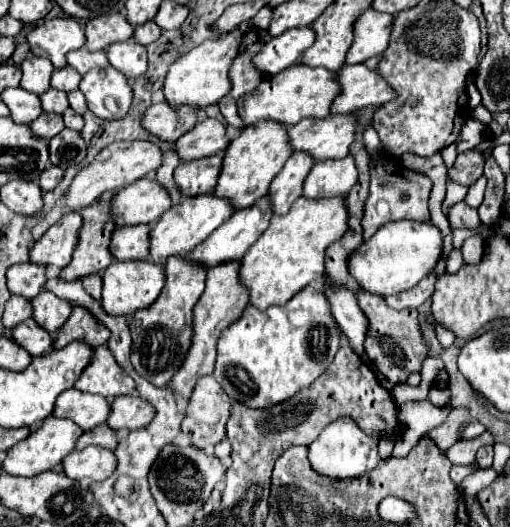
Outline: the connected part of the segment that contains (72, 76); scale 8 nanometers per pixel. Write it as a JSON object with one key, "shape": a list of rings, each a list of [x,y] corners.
{"shape":[[[63,67],[63,69],[55,69],[53,77],[51,77],[51,87],[61,89],[65,93],[71,93],[79,87],[81,75],[73,69],[73,67]]]}

